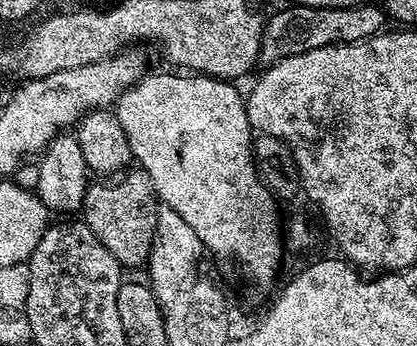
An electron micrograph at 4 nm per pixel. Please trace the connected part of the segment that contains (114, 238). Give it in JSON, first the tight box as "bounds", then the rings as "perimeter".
{"bounds":[83,168,159,267],"perimeter":[[[133,168],[128,172],[118,173],[112,180],[90,181],[85,189],[83,221],[101,241],[103,248],[107,248],[107,252],[111,252],[111,256],[115,256],[122,267],[144,267],[149,260],[149,251],[153,248],[158,205],[159,199],[151,176],[140,168]]]}

